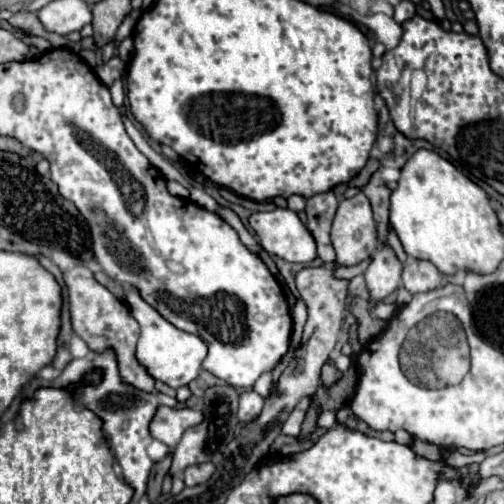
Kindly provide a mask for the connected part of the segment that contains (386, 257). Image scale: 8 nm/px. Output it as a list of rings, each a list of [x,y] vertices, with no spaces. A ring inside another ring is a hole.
[[[384,244],[374,256],[370,266],[364,272],[366,278],[366,286],[370,292],[370,308],[374,308],[378,302],[382,302],[386,296],[390,296],[400,282],[400,274],[402,274],[402,264],[396,258],[394,250]]]

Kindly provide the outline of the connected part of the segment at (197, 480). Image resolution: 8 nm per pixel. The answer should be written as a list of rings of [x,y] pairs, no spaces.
[[[204,462],[204,464],[196,464],[196,466],[188,466],[184,470],[184,482],[186,486],[196,486],[196,484],[204,484],[212,474],[214,474],[216,466],[212,462]]]

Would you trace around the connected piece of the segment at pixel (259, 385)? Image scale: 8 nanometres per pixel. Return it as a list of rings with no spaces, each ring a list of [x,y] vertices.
[[[268,372],[268,374],[262,374],[255,382],[253,390],[260,394],[262,398],[272,396],[272,394],[274,394],[274,390],[272,390],[272,374],[270,374],[270,372]]]

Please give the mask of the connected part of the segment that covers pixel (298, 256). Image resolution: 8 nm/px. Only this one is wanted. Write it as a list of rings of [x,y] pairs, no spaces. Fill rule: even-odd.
[[[288,208],[256,212],[250,216],[250,226],[258,234],[262,248],[272,256],[296,264],[308,264],[318,258],[312,232]]]

